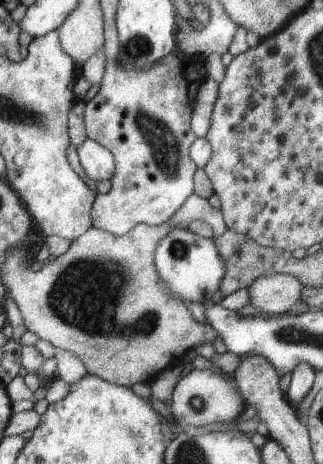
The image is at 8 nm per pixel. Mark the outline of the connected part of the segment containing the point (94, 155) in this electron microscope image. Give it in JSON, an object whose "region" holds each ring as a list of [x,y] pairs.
{"region":[[[85,139],[77,148],[78,157],[87,177],[96,180],[109,180],[116,172],[116,157],[108,148],[96,140]]]}

